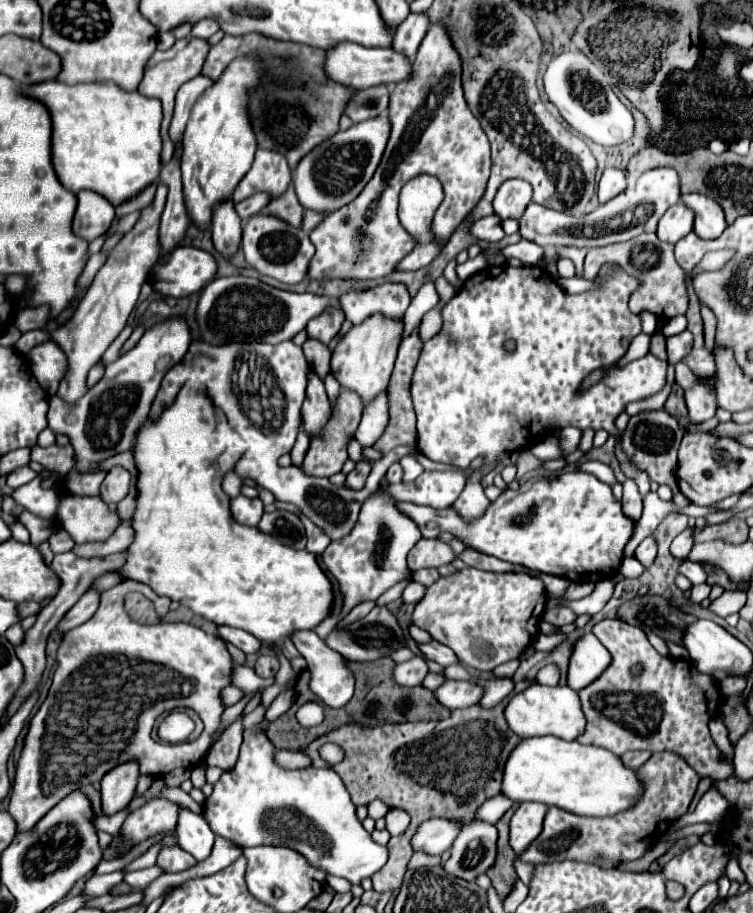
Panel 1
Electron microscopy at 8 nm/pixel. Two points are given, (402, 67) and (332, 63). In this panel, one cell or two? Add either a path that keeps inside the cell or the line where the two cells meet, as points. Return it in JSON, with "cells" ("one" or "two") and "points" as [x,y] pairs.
{"cells":"one","points":[[367,65]]}

